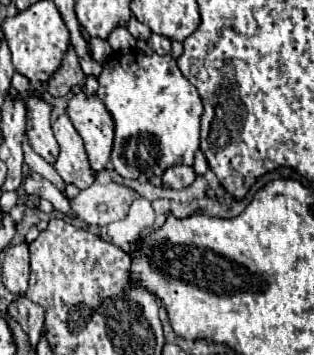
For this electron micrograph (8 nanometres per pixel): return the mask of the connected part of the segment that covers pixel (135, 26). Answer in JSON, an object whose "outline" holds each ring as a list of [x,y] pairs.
{"outline":[[[131,18],[127,28],[135,40],[149,40],[149,36],[151,36],[151,30],[145,24],[141,24],[137,18]]]}

